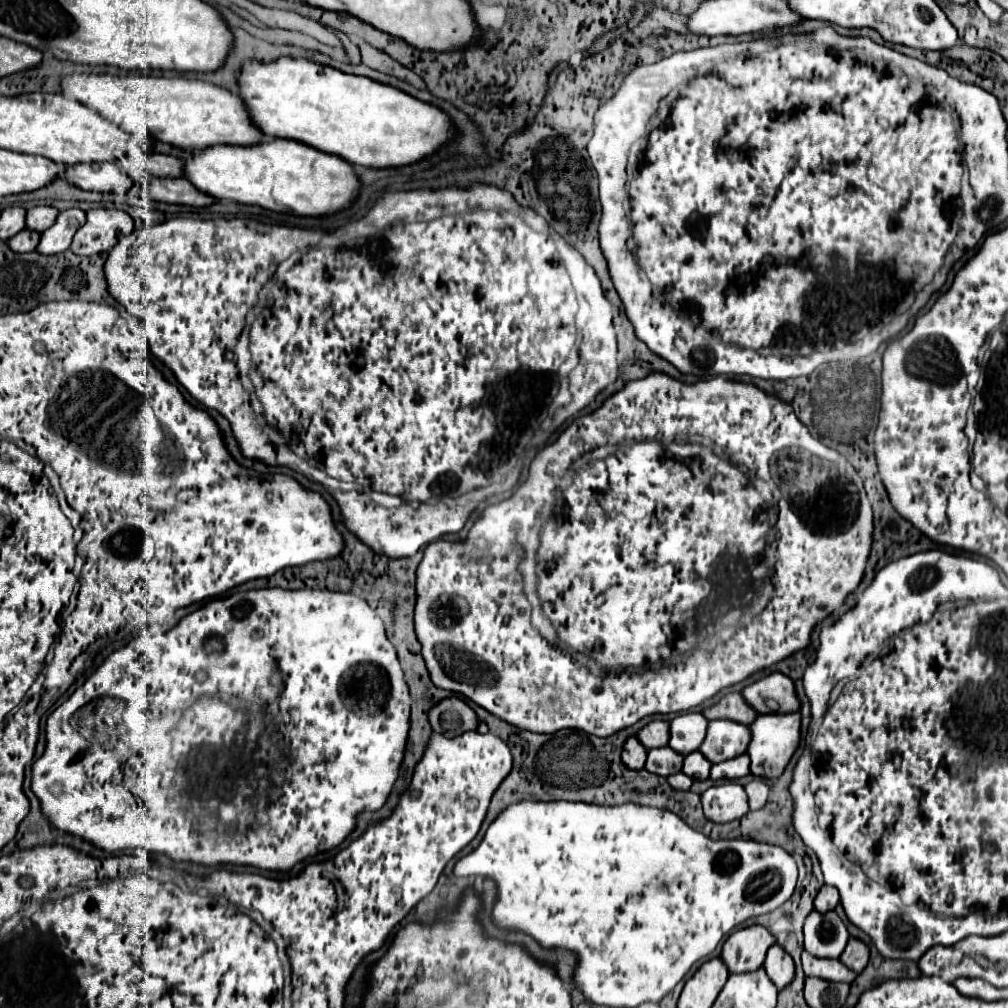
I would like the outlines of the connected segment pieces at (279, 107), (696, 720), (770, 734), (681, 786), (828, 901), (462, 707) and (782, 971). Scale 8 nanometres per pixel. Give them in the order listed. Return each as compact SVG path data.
M281 56L271 62L245 60L239 68L239 96L245 102L245 108L251 116L251 122L269 138L291 138L313 146L321 152L335 154L347 162L371 168L389 168L405 166L429 156L451 136L451 122L445 112L425 104L399 88L375 82L365 76L345 74L331 66L321 66L305 58Z
M701 712L679 714L671 720L669 746L683 756L695 752L705 738L705 730L707 730L707 720Z
M791 712L791 714L759 714L753 724L749 726L751 730L751 742L747 748L747 754L751 756L751 772L755 776L765 776L765 778L777 778L785 770L789 758L799 746L799 726L801 726L801 714Z
M683 772L669 776L669 778L667 778L667 782L669 782L675 790L689 790L689 788L691 788L691 784L693 784L693 780L691 780L687 774L683 774Z
M823 886L815 898L815 910L829 912L829 910L835 910L837 904L839 904L839 892L833 886Z
M445 698L429 710L429 722L435 732L443 736L457 736L477 728L477 714L467 706L465 700Z
M773 944L769 950L767 950L767 958L765 958L765 964L763 964L767 976L771 978L771 982L777 986L777 990L783 990L785 986L789 986L795 978L795 964L793 964L793 958L783 950L779 948L777 944Z

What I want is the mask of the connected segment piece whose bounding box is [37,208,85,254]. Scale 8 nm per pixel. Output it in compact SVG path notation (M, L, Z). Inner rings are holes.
M79 208L63 210L57 216L57 222L41 234L37 252L41 254L59 254L71 246L73 234L85 224L85 212Z

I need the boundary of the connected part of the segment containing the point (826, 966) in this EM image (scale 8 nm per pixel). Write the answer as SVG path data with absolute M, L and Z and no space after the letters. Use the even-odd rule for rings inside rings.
M803 952L803 970L805 970L805 976L823 978L829 982L853 982L857 976L853 970L843 966L839 960L815 958L809 952Z

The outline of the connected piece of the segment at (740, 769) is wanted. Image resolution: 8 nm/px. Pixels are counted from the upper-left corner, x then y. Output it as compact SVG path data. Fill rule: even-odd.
M739 754L731 760L723 760L711 766L711 780L735 780L749 774L749 756Z

